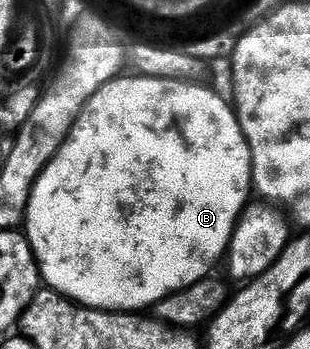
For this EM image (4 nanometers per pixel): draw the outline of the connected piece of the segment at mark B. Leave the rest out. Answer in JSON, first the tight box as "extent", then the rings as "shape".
{"extent":[23,74,254,314],"shape":[[[128,74],[122,75],[120,78],[113,80],[109,84],[105,84],[93,97],[87,102],[87,106],[82,110],[81,117],[73,123],[73,129],[69,131],[69,137],[63,142],[63,146],[55,154],[55,158],[51,158],[51,162],[43,170],[43,174],[39,174],[39,178],[35,182],[35,186],[31,190],[31,198],[29,199],[29,205],[25,211],[25,223],[23,225],[23,235],[28,240],[31,250],[33,251],[33,257],[37,260],[37,268],[41,271],[42,281],[52,291],[58,292],[61,296],[66,296],[68,300],[73,301],[74,304],[82,308],[97,308],[101,312],[131,312],[134,314],[140,313],[142,310],[149,310],[165,300],[168,296],[175,295],[176,292],[181,292],[185,288],[195,286],[200,280],[208,277],[213,267],[217,263],[222,263],[223,257],[229,251],[229,243],[233,237],[233,231],[237,225],[238,220],[241,218],[241,213],[245,211],[247,205],[250,203],[251,193],[254,191],[253,187],[253,159],[251,158],[251,150],[247,146],[247,138],[243,134],[241,129],[241,123],[237,120],[237,114],[234,105],[230,103],[228,99],[225,100],[217,92],[212,92],[211,89],[205,88],[204,83],[190,84],[186,81],[171,81],[160,80],[155,77],[145,76],[140,74]]]}

